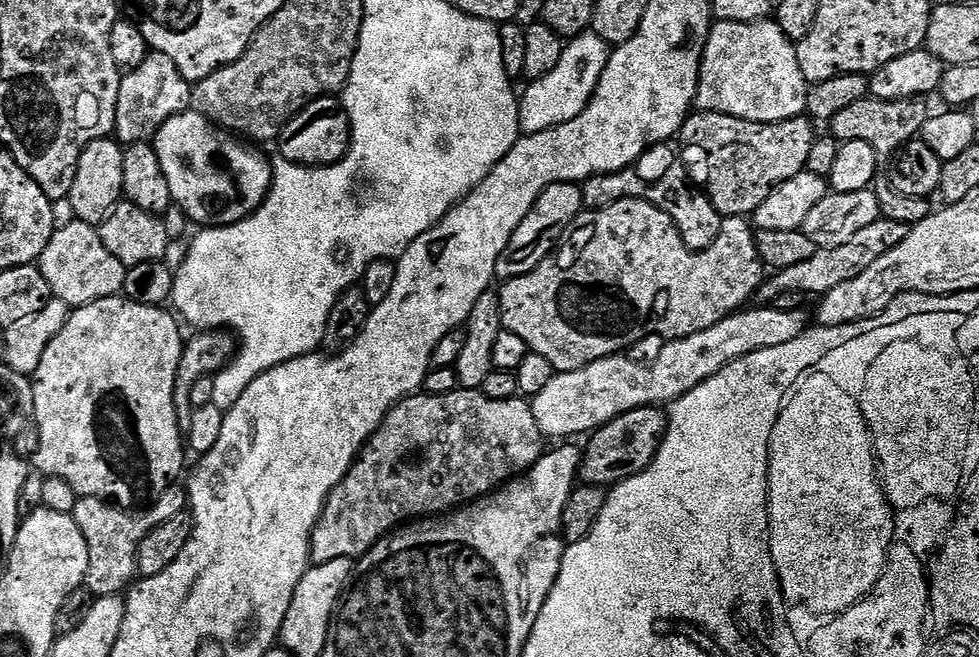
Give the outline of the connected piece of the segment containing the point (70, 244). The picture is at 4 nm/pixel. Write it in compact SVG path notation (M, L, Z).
M75 218L69 221L69 224L61 223L57 227L38 261L46 282L50 282L53 297L75 310L102 298L121 295L128 269L102 246L102 238L93 225Z

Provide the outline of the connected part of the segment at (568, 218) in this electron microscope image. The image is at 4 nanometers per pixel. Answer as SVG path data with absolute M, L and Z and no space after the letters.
M555 184L542 190L542 194L534 202L530 214L526 214L526 218L522 218L522 222L518 226L518 230L514 230L506 250L502 250L496 263L496 280L510 281L534 271L540 260L546 259L547 256L556 252L558 245L571 229L572 223L585 208L584 189L580 184Z

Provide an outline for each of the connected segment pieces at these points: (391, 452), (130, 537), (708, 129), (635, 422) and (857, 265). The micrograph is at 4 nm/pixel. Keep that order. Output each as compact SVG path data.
M457 390L441 396L413 394L396 404L368 443L360 450L352 468L332 488L322 514L312 531L312 564L334 562L334 558L355 561L393 530L421 518L435 518L463 508L480 497L523 476L546 451L546 437L540 431L531 403L524 398L494 402L479 390Z
M180 482L172 484L160 496L155 497L154 504L156 508L149 512L136 512L140 510L125 510L93 496L77 499L70 515L78 530L82 530L82 538L86 538L90 562L84 584L93 597L119 596L137 579L136 554L142 538L188 508L187 487Z
M693 111L678 133L678 141L684 147L684 171L693 185L702 186L721 217L747 217L770 198L773 188L809 167L812 127L813 121L808 118L759 124L721 112Z
M660 406L635 408L609 424L603 424L587 437L588 445L583 445L579 479L585 485L608 490L639 472L645 472L658 454L667 429L668 414Z
M891 218L876 220L866 230L858 230L846 246L833 248L817 248L814 258L806 258L806 262L798 262L798 266L781 268L775 274L769 275L756 291L754 300L760 306L775 305L776 299L787 292L798 292L805 298L819 298L826 295L834 286L842 286L842 282L850 282L858 278L864 270L869 269L874 262L898 246L907 238L909 225L894 222Z

